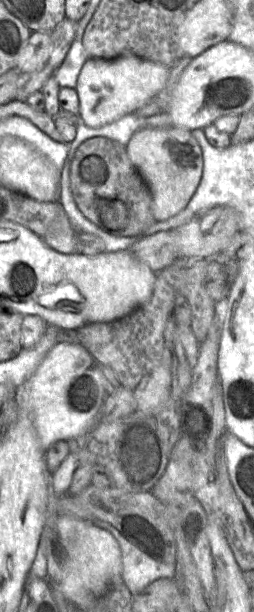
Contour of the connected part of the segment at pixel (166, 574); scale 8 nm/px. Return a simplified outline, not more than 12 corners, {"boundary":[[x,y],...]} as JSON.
{"boundary":[[92,522],[117,541],[122,580],[133,596],[160,578],[173,579],[175,564],[156,561],[111,524]]}

